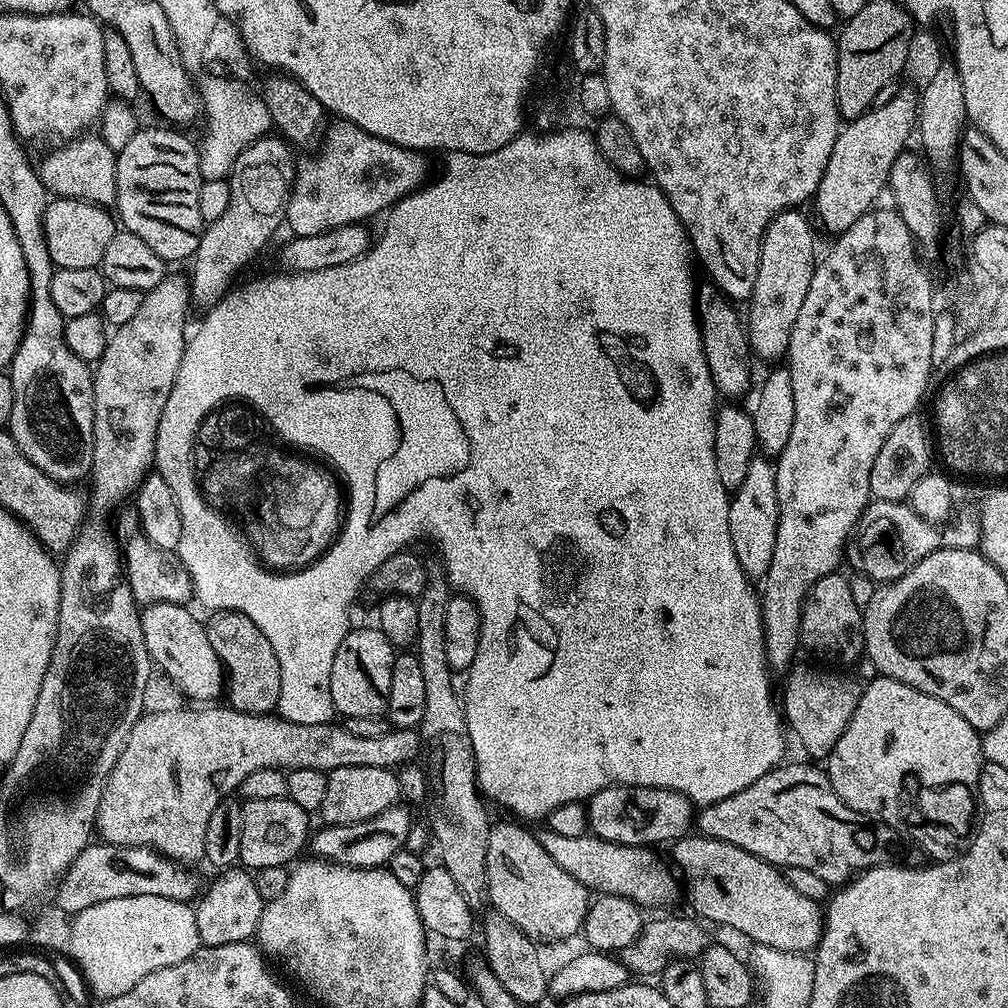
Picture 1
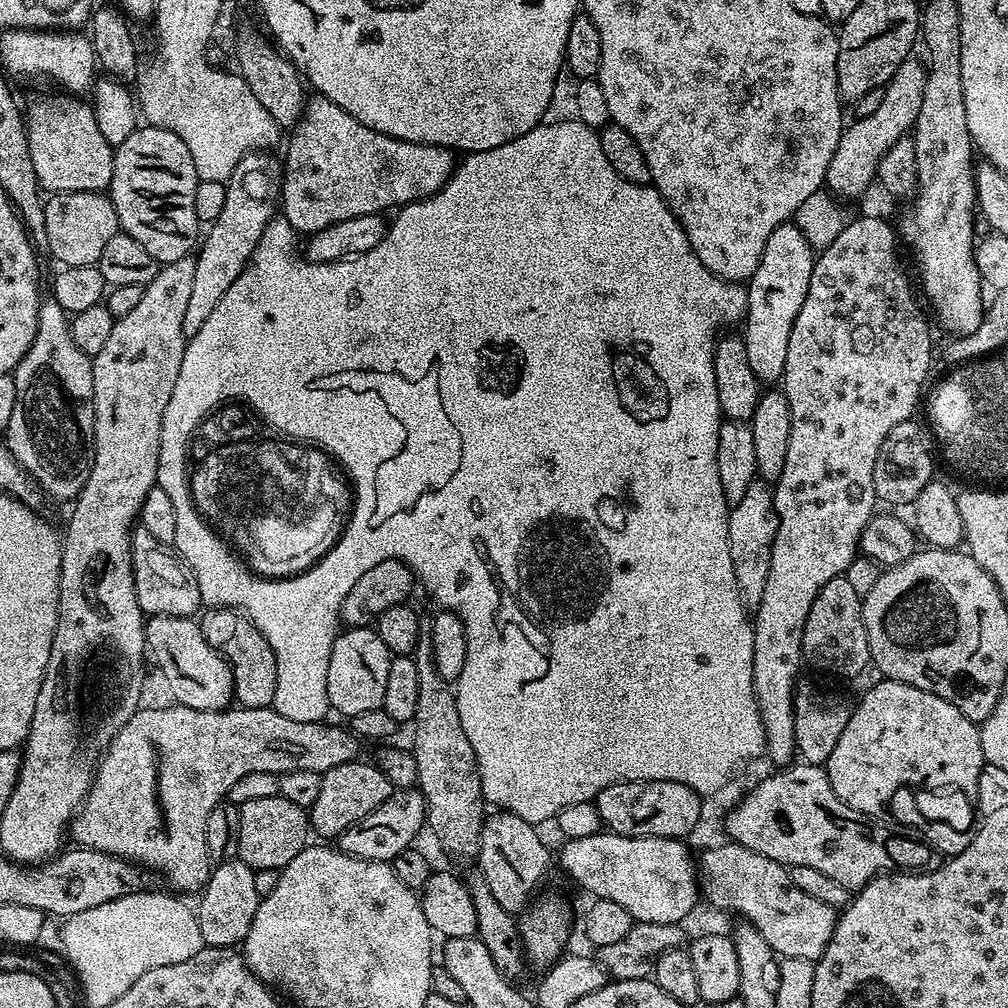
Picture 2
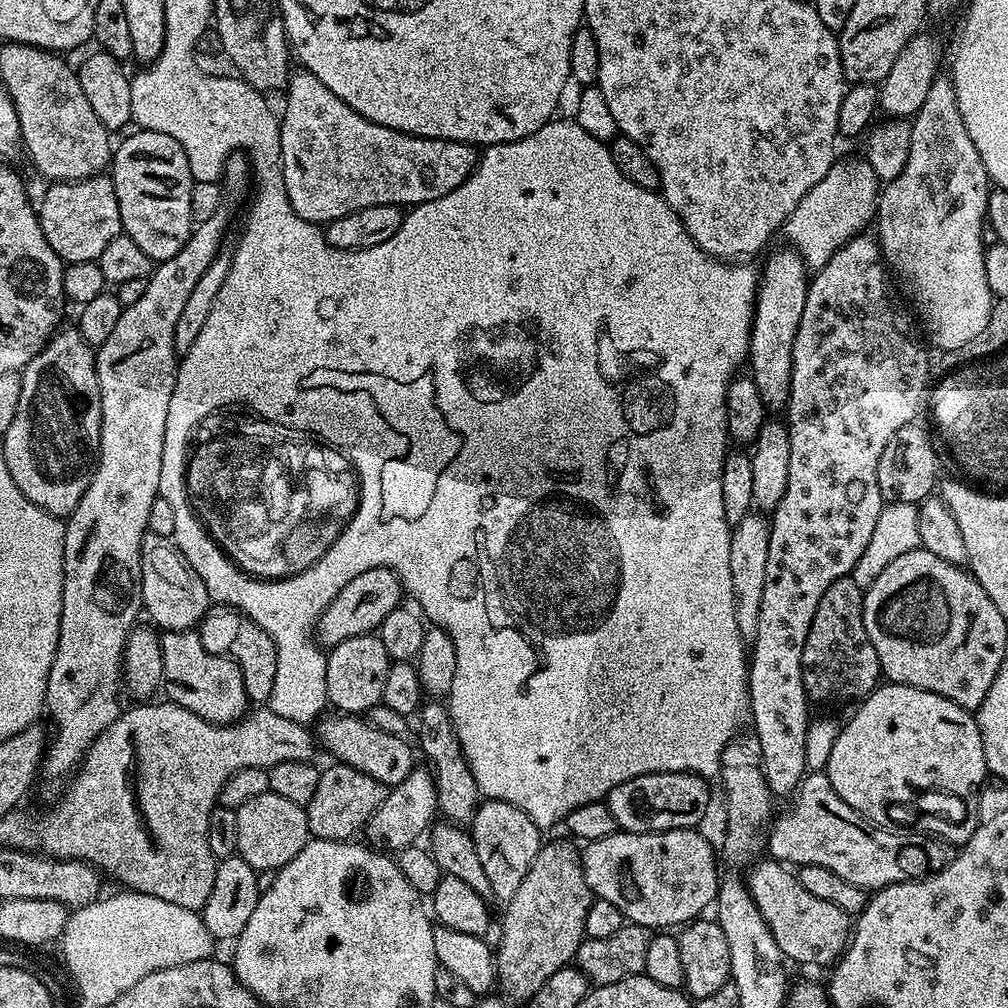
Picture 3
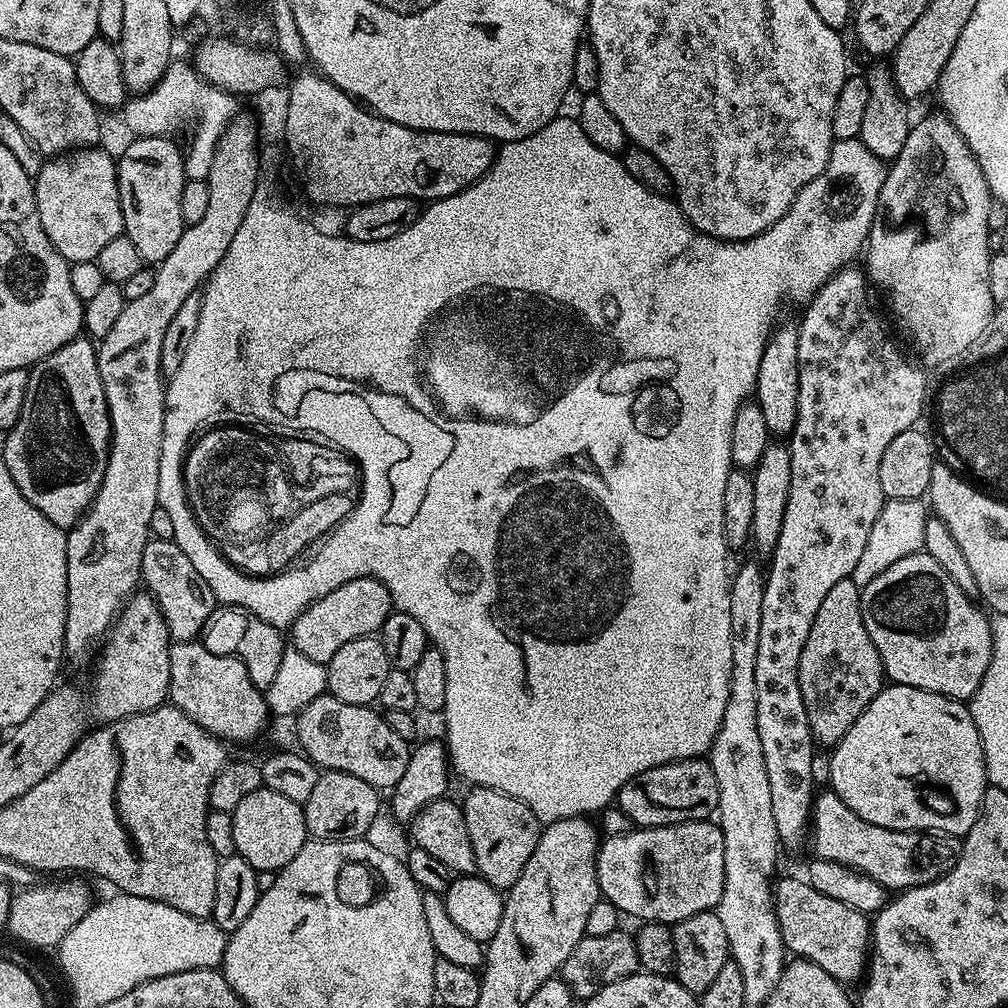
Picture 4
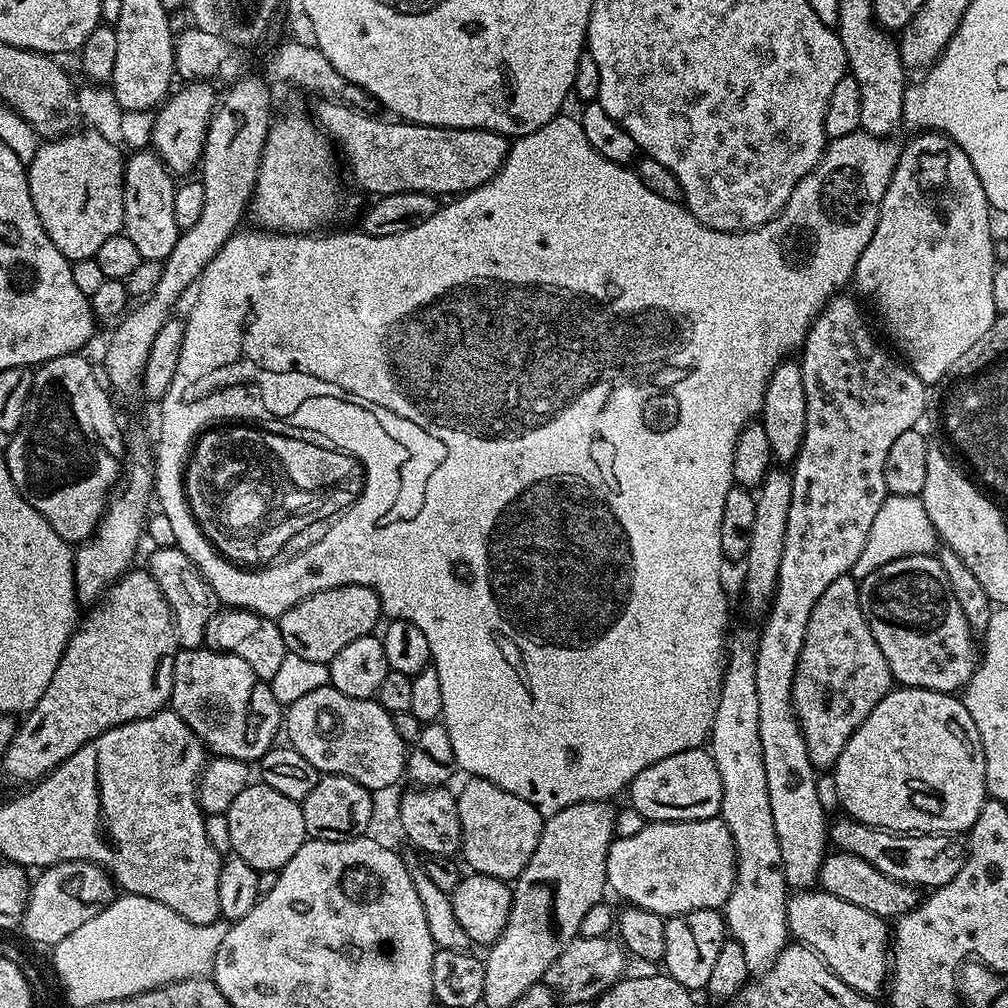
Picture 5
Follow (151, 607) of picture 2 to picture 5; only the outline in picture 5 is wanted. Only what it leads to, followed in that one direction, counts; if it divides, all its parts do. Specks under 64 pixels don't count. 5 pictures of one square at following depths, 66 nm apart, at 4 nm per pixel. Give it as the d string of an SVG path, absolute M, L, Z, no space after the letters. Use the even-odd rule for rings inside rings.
M175 546L171 548L153 547L151 551L152 557L146 564L146 570L152 575L154 582L158 582L158 590L162 590L162 594L170 606L172 621L176 627L177 645L181 649L201 647L204 644L206 625L218 611L216 595L213 594L204 575L200 573L200 567L194 562L190 562L190 558L186 558L186 554L182 554L180 548Z

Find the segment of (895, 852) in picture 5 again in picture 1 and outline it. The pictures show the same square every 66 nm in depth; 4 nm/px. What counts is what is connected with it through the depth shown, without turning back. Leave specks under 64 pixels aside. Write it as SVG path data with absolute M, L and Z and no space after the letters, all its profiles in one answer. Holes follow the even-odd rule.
M785 762L780 767L762 774L762 778L746 786L746 790L730 798L722 798L717 804L701 807L698 812L699 831L713 840L730 842L781 870L802 866L802 870L818 874L818 878L825 880L829 886L843 886L867 868L889 863L890 829L885 824L869 822L862 814L850 810L850 806L843 804L838 794L829 787L827 771L815 763L807 763Z

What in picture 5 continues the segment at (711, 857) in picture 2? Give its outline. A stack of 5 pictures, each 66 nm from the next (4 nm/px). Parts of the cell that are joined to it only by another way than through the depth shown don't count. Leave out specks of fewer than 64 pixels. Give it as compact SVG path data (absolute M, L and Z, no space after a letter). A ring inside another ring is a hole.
M796 890L788 897L788 930L795 943L817 952L829 970L856 992L872 998L880 987L885 987L890 976L890 924L885 917L870 914L870 910L862 910L862 906L854 906L851 902L842 902L842 898L834 898L829 892Z

